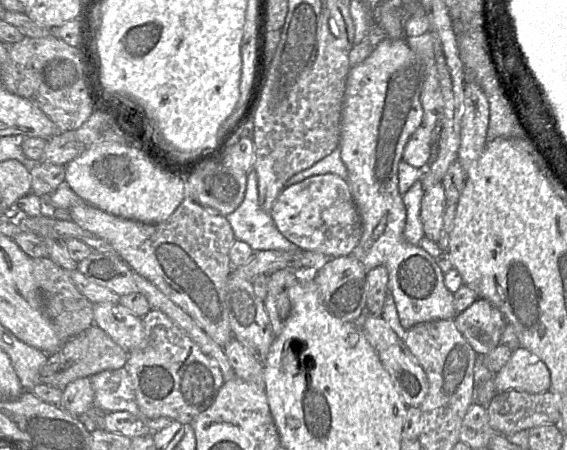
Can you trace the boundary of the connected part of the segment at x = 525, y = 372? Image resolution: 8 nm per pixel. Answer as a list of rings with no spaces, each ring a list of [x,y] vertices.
[[[513,350],[508,362],[493,375],[497,393],[521,390],[531,394],[545,393],[551,385],[546,364],[529,350]]]

